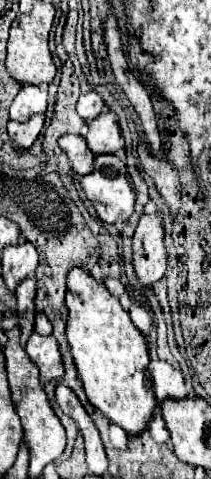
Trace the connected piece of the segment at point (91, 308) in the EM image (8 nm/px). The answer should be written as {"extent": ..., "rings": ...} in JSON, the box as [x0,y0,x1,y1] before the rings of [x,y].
{"extent":[65,267,157,435],"rings":[[[81,267],[71,269],[71,275],[67,275],[65,305],[69,309],[67,339],[89,403],[129,435],[141,435],[149,427],[157,405],[147,369],[149,351],[145,337],[131,323],[119,299]]]}

